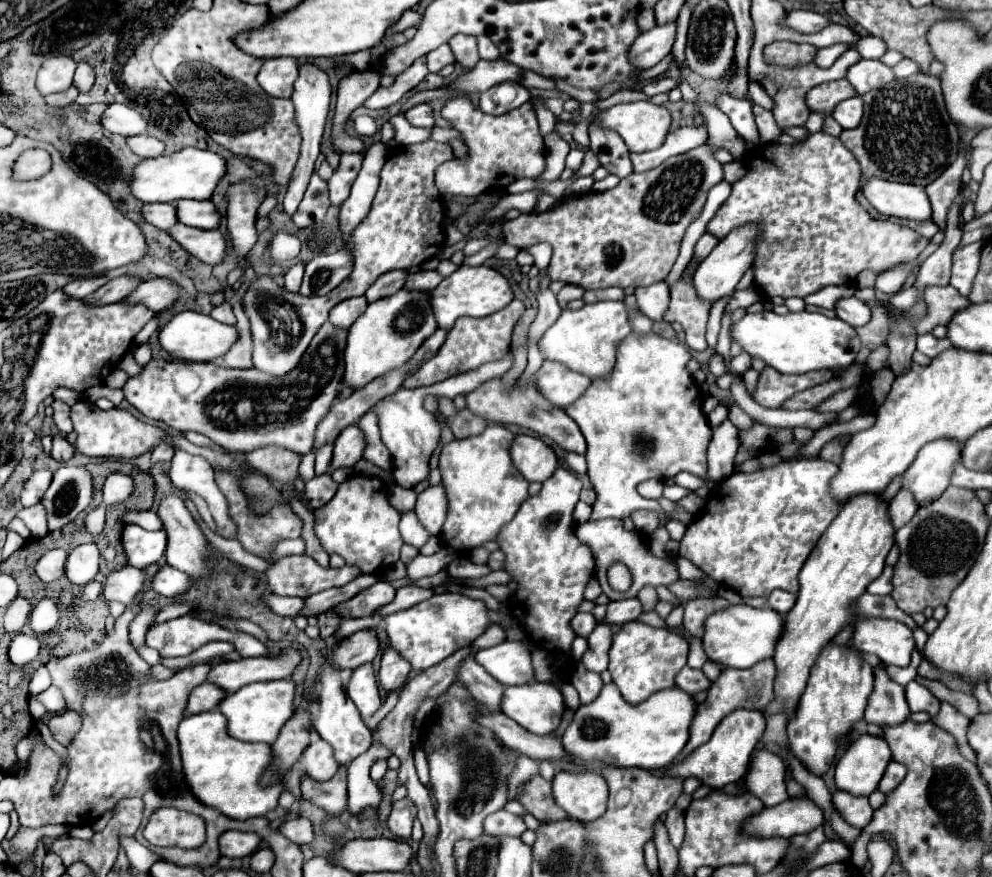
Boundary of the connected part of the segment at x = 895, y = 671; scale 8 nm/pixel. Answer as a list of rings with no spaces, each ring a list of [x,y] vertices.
[[[914,649],[912,661],[910,661],[908,667],[896,667],[896,665],[890,665],[890,667],[886,667],[886,671],[888,671],[888,675],[890,675],[896,683],[908,685],[908,683],[916,677],[916,669],[918,669],[920,661],[922,661],[922,655],[918,653],[918,649]]]

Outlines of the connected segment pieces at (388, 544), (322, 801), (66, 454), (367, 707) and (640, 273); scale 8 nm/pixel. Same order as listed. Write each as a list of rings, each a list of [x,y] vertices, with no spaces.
[[[352,475],[336,491],[330,503],[314,511],[316,535],[322,547],[332,555],[338,553],[348,565],[356,565],[362,573],[380,575],[400,559],[402,537],[398,533],[400,513],[388,503],[388,487],[378,477]]]
[[[340,767],[336,771],[336,775],[326,781],[326,783],[318,783],[312,781],[310,777],[302,779],[302,797],[310,799],[310,803],[322,807],[324,811],[330,813],[338,813],[346,809],[346,767]]]
[[[56,433],[56,435],[52,435],[52,451],[50,451],[50,455],[56,461],[70,461],[70,457],[74,455],[74,447],[64,439],[64,435]]]
[[[366,663],[366,665],[360,665],[358,669],[354,669],[350,683],[346,687],[346,693],[358,707],[362,719],[372,717],[380,709],[382,701],[380,701],[376,673],[372,669],[372,663]]]
[[[704,143],[692,151],[666,159],[666,163],[662,163],[656,169],[650,169],[646,173],[632,173],[610,191],[578,193],[558,201],[550,211],[530,213],[530,215],[522,213],[516,219],[510,219],[502,225],[506,243],[514,247],[536,245],[542,241],[550,243],[552,259],[550,259],[548,277],[552,281],[572,283],[584,289],[604,289],[604,287],[624,289],[624,287],[642,287],[642,285],[662,281],[666,279],[666,275],[670,273],[678,257],[680,243],[688,225],[702,213],[708,191],[724,177],[722,163],[718,163],[714,157],[716,151],[718,147]]]

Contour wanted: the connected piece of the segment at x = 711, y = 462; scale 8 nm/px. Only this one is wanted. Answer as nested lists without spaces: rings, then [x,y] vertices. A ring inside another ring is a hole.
[[[726,421],[714,429],[714,437],[708,447],[708,471],[714,479],[724,479],[734,473],[734,457],[740,447],[738,429]]]

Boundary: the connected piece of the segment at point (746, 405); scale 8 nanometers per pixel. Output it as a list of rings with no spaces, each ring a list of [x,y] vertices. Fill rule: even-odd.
[[[734,383],[730,393],[734,395],[740,409],[744,409],[756,423],[774,427],[774,429],[792,429],[792,427],[810,427],[820,429],[824,423],[832,421],[836,415],[824,415],[816,411],[786,411],[786,409],[766,409],[760,407],[748,393],[744,383]]]

